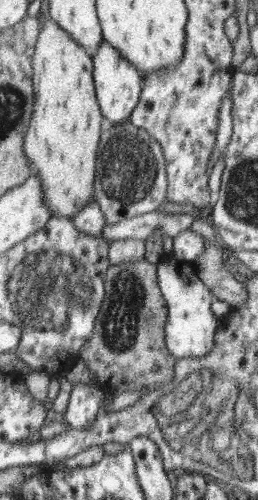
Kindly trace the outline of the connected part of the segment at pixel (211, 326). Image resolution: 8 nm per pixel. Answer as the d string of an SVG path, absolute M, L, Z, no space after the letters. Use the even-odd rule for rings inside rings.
M172 256L157 266L157 278L166 302L169 304L169 322L165 323L165 343L176 359L200 358L209 355L217 343L217 328L220 319L214 315L211 305L213 292L199 279L196 267L191 262L176 261Z

